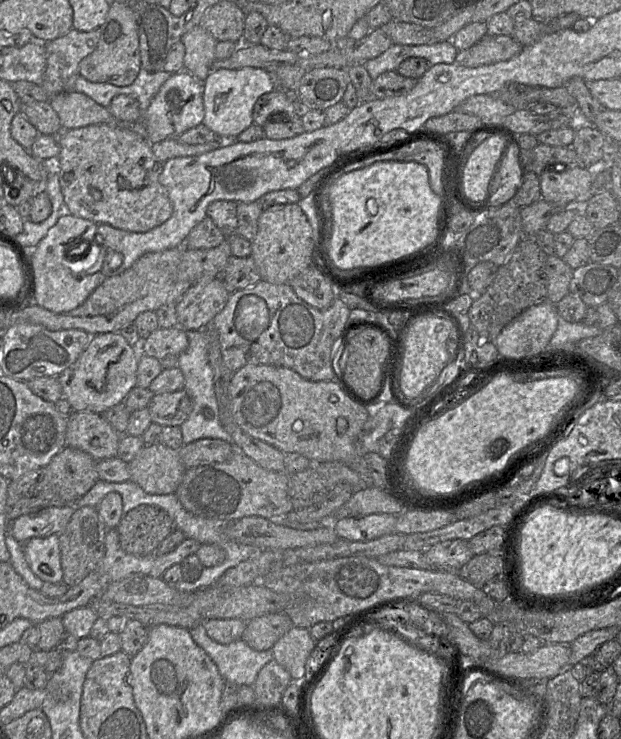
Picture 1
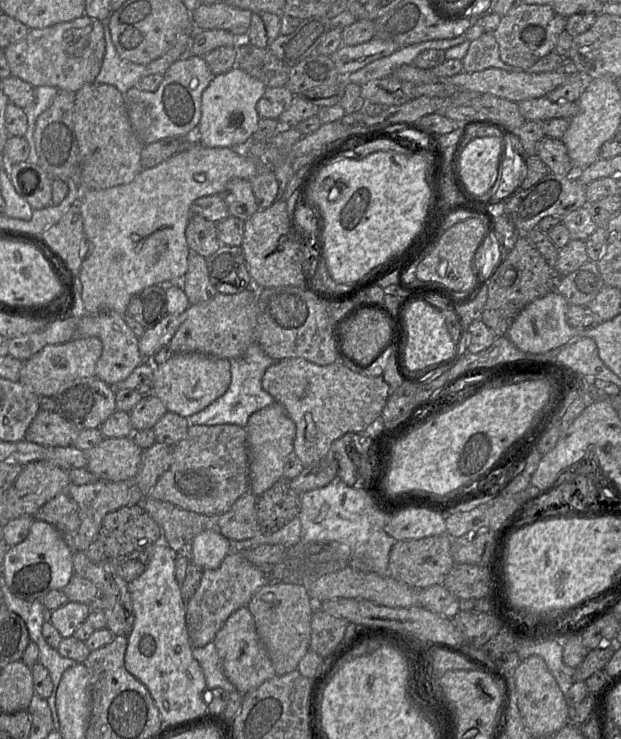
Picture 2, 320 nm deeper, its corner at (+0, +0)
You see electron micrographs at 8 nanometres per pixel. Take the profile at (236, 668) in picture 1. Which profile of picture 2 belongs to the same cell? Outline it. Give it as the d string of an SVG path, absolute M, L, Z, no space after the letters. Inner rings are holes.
M213 641L204 647L193 648L193 657L203 670L208 690L222 688L229 693L237 690L224 674L223 661Z

